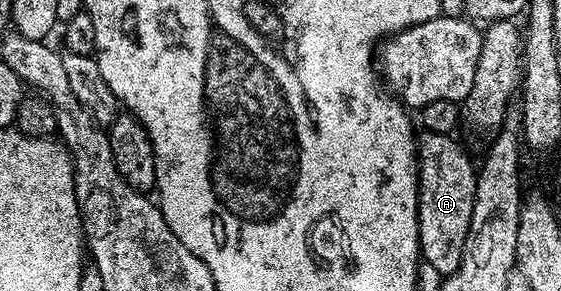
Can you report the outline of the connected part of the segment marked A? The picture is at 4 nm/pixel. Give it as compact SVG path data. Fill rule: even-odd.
M421 132L416 156L420 174L420 251L423 260L440 275L458 271L464 258L464 248L474 215L476 202L477 166L472 166L468 153L456 142L455 136L446 133Z

